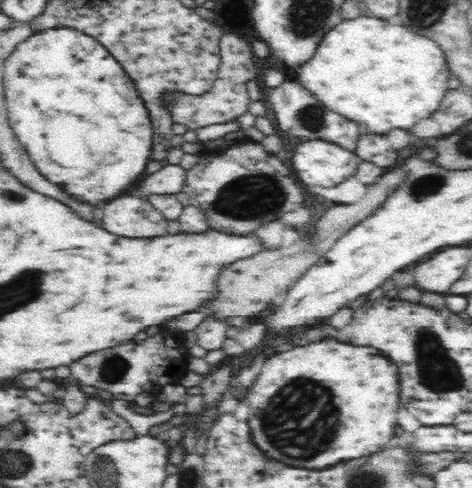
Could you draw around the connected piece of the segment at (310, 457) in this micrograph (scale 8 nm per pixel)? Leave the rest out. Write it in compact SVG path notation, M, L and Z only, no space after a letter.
M336 338L312 342L280 352L265 362L262 374L250 387L250 424L256 444L274 460L296 468L326 468L342 460L370 456L384 450L394 438L400 410L398 366L368 345L348 344Z

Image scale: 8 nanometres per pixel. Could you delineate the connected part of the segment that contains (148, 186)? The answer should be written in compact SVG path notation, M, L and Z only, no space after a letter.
M164 164L162 170L152 173L152 176L148 176L148 178L138 186L138 192L140 192L142 196L178 194L178 192L182 192L184 186L185 171L186 170L180 166Z

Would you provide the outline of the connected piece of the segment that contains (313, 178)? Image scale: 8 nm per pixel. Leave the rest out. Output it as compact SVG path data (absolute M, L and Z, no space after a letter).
M325 140L302 142L292 153L291 161L305 184L326 188L356 177L362 163L356 152Z

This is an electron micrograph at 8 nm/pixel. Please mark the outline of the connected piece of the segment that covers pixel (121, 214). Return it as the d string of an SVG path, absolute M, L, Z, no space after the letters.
M116 198L104 206L104 228L124 238L156 238L168 234L168 222L148 200Z

